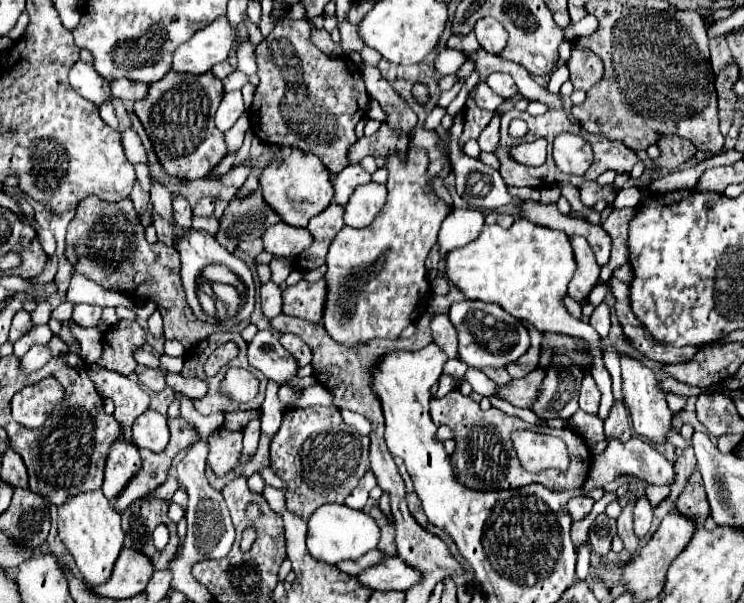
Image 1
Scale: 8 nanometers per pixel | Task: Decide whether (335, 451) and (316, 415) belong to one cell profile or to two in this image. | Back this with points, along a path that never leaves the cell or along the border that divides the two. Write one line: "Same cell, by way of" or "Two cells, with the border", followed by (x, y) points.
Same cell, by way of (332, 431)

